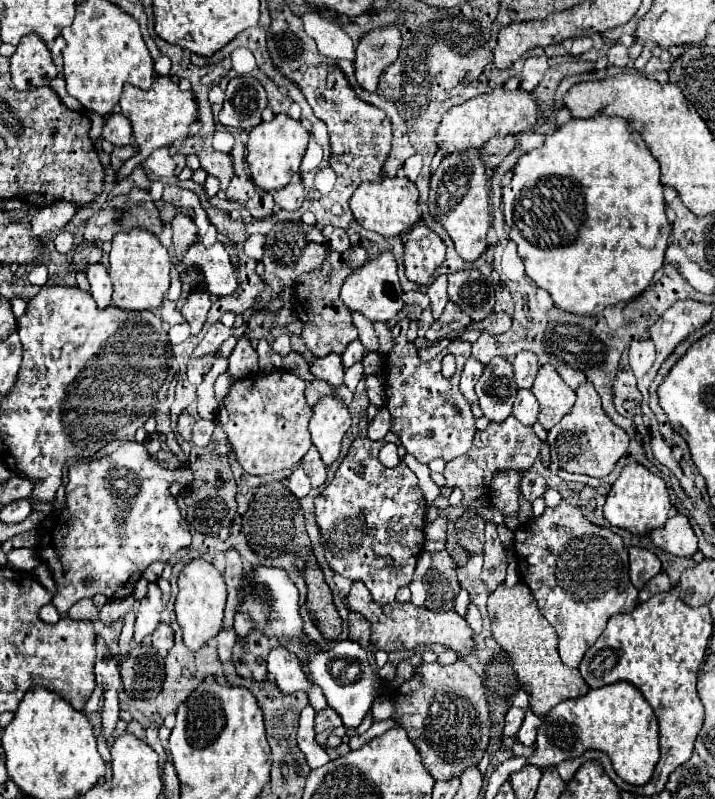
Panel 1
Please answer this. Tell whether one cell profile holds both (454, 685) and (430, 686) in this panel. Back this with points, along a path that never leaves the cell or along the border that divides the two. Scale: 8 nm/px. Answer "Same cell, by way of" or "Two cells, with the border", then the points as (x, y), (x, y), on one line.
Same cell, by way of (442, 681)

